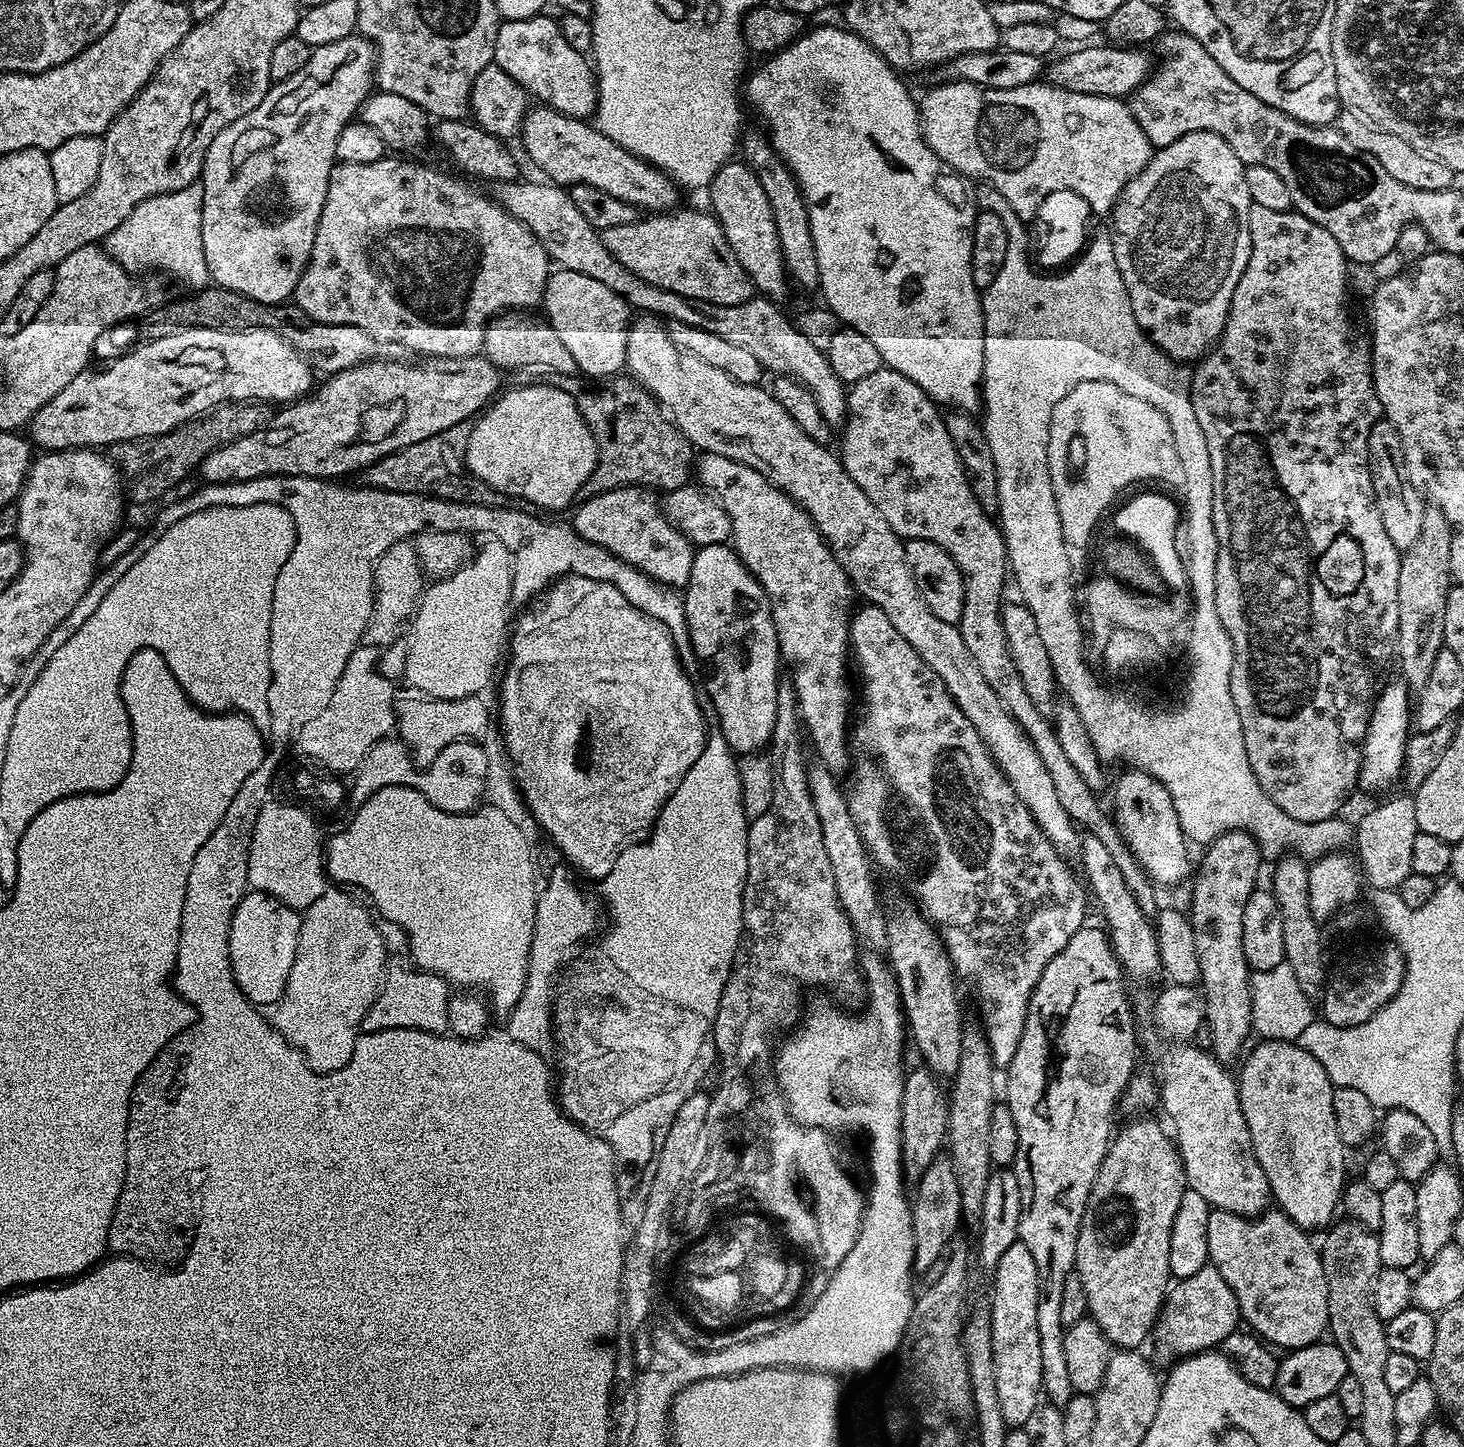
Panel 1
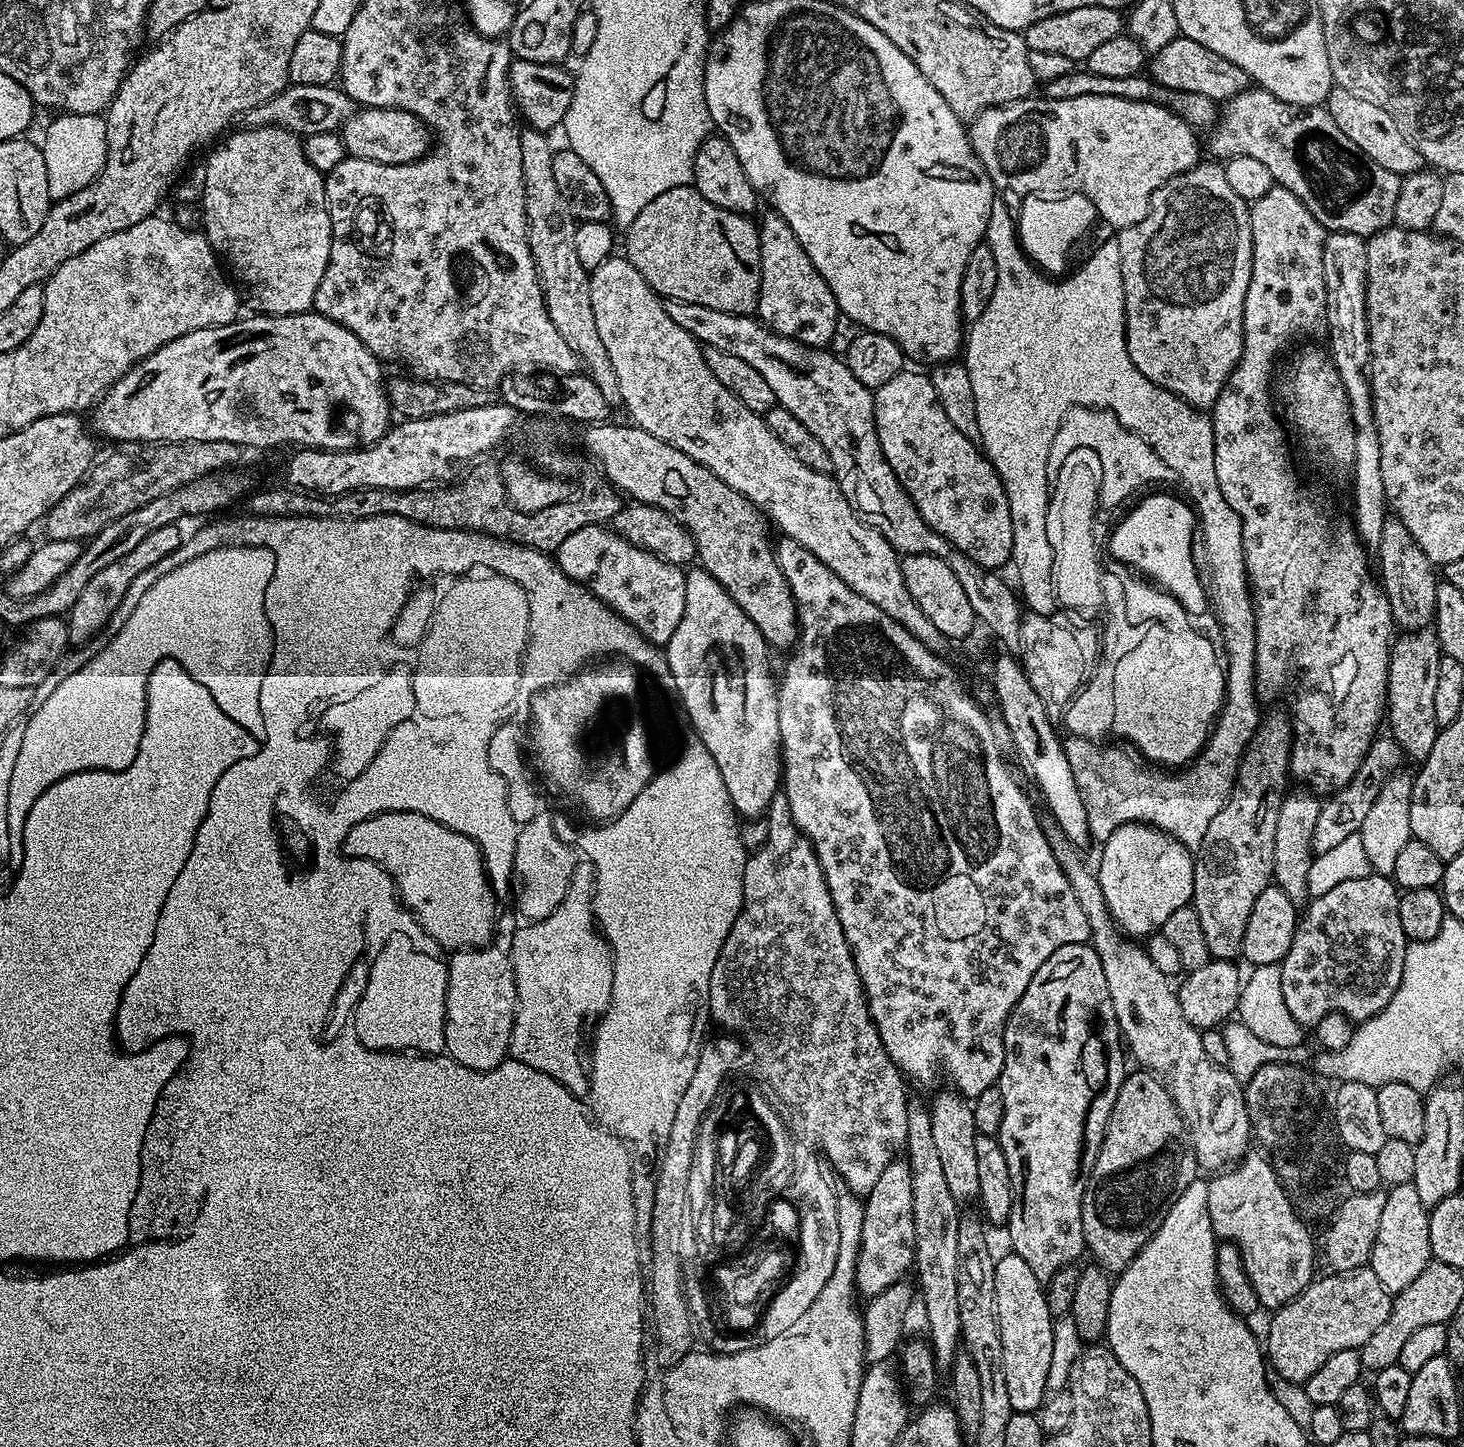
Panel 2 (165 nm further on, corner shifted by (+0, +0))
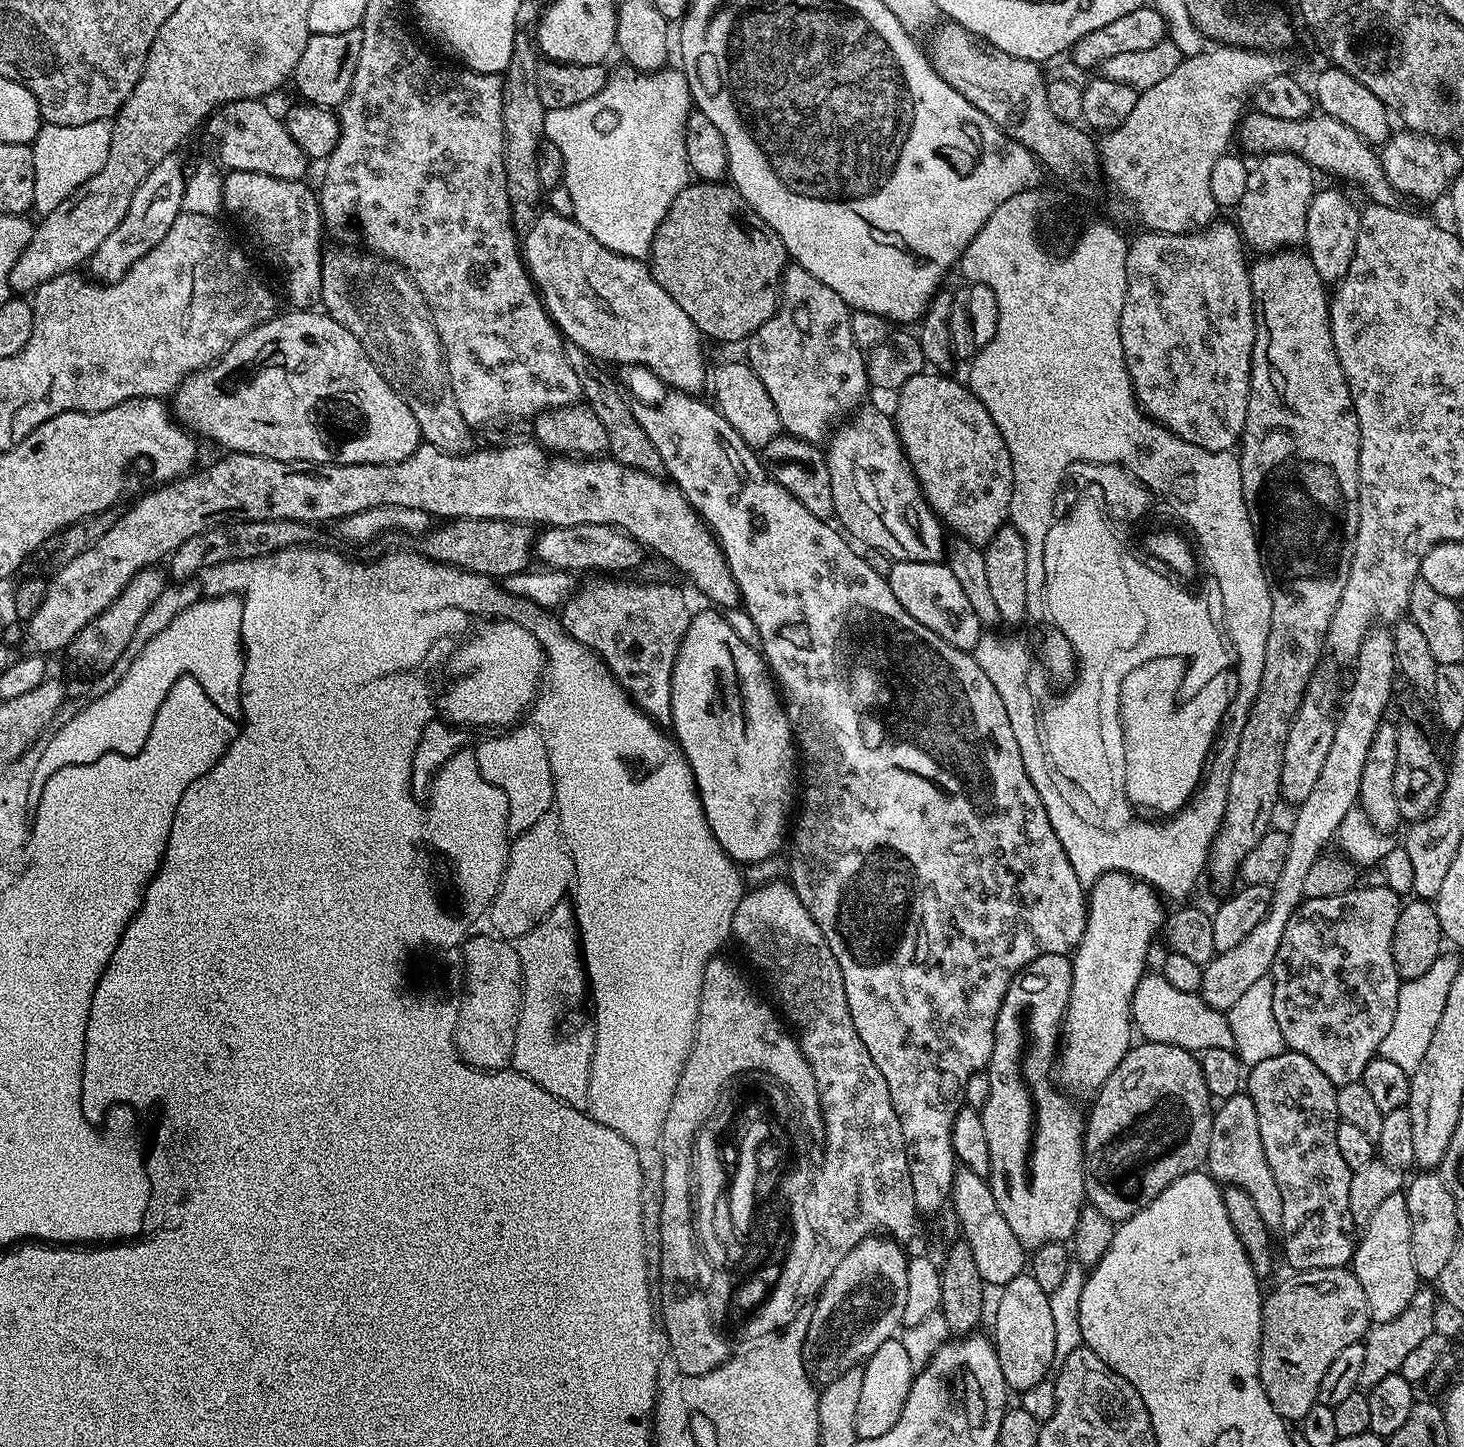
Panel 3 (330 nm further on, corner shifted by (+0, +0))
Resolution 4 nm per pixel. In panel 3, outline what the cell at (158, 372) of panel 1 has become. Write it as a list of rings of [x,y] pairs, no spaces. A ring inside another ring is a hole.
[[[292,310],[296,312],[288,312],[283,314],[277,314],[272,317],[271,320],[267,320],[264,324],[259,324],[252,331],[247,332],[242,338],[238,338],[229,346],[227,352],[216,361],[215,364],[210,365],[209,368],[204,368],[201,372],[195,372],[192,376],[187,376],[184,383],[176,389],[174,393],[174,399],[176,399],[176,408],[174,404],[174,416],[177,421],[186,425],[189,429],[196,431],[197,433],[202,432],[204,435],[209,436],[212,440],[217,440],[218,443],[222,444],[229,453],[234,452],[245,452],[251,456],[265,456],[266,458],[274,458],[275,460],[281,460],[282,462],[314,462],[315,464],[397,464],[402,462],[406,458],[410,458],[414,453],[420,449],[422,443],[422,437],[420,434],[420,427],[418,422],[414,418],[412,408],[408,405],[408,401],[403,396],[397,394],[392,387],[386,382],[386,378],[380,369],[376,367],[376,363],[370,359],[364,349],[364,343],[358,338],[354,338],[354,334],[350,334],[350,330],[346,330],[346,326],[342,326],[337,322],[333,316],[325,314],[323,311],[317,310],[317,312],[308,312],[312,310]]]

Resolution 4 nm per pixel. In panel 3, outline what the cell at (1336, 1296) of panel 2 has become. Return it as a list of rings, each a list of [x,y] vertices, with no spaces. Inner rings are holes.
[[[1347,1267],[1296,1272],[1289,1280],[1282,1281],[1276,1292],[1267,1293],[1260,1331],[1260,1381],[1266,1390],[1266,1398],[1270,1398],[1270,1406],[1278,1410],[1285,1422],[1303,1420],[1310,1406],[1318,1403],[1318,1390],[1326,1370],[1330,1370],[1330,1362],[1334,1362],[1346,1346],[1361,1343],[1369,1331],[1366,1294],[1362,1294],[1358,1278]]]

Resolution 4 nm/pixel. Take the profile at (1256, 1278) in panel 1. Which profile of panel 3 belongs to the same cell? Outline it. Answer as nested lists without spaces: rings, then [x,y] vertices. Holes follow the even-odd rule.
[[[1238,1091],[1230,1098],[1219,1101],[1213,1111],[1206,1168],[1213,1180],[1235,1182],[1242,1190],[1246,1190],[1266,1226],[1273,1230],[1280,1228],[1282,1194],[1278,1194],[1278,1182],[1274,1182],[1274,1174],[1266,1162],[1266,1150],[1262,1150],[1262,1138],[1258,1130],[1258,1113],[1254,1111],[1254,1102],[1248,1097],[1247,1091]]]

